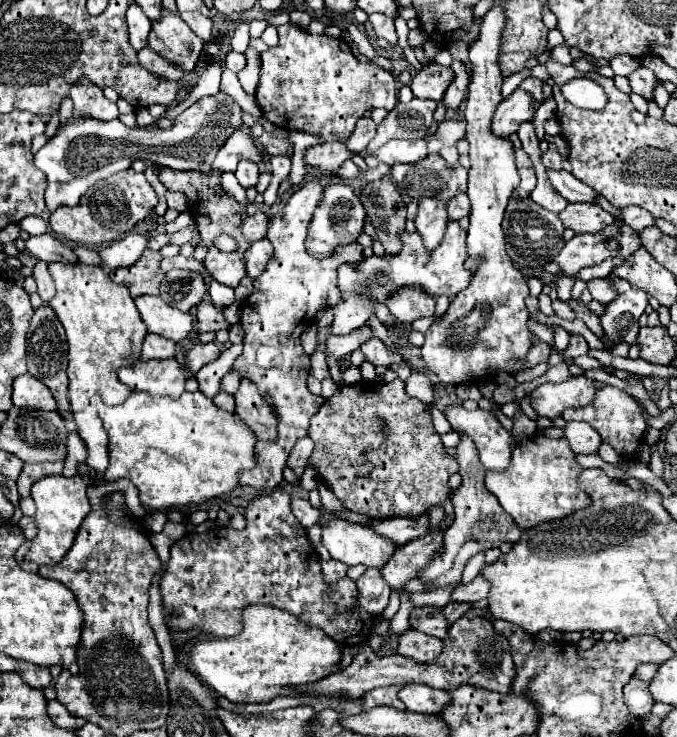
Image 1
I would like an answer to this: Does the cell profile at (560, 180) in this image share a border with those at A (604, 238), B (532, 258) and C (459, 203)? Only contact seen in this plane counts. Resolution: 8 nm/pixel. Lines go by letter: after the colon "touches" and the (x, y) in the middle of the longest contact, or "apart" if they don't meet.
A: apart
B: apart
C: apart

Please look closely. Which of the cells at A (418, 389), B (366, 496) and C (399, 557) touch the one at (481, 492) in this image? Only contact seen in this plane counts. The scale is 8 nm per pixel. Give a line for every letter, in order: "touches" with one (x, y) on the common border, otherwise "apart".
A: apart
B: touches (457, 463)
C: touches (432, 556)

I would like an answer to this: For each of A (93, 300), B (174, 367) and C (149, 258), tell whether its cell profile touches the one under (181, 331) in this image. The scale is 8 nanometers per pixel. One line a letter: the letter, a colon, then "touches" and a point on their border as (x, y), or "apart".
A: touches (139, 315)
B: apart
C: touches (146, 294)

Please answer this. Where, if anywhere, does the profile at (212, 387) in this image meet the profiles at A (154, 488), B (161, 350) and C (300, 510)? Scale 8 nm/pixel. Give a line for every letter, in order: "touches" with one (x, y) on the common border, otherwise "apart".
A: touches (205, 394)
B: apart
C: apart

